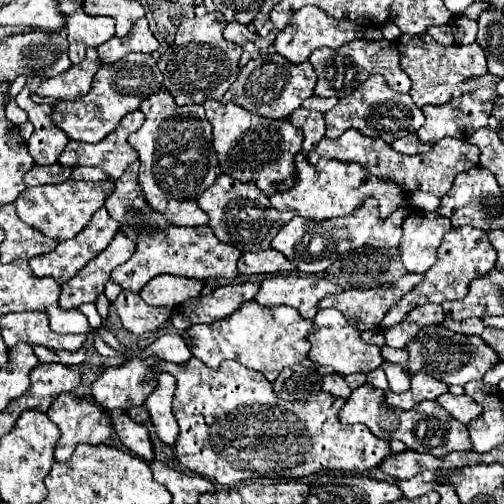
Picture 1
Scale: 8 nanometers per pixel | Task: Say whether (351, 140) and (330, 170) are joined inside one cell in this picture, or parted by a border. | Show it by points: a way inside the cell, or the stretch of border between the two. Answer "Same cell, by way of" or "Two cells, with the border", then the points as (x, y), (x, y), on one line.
Two cells, with the border (307, 154), (307, 160), (311, 164), (316, 164), (323, 158), (335, 159), (344, 163), (357, 163), (374, 177), (384, 181), (392, 181), (407, 196)

